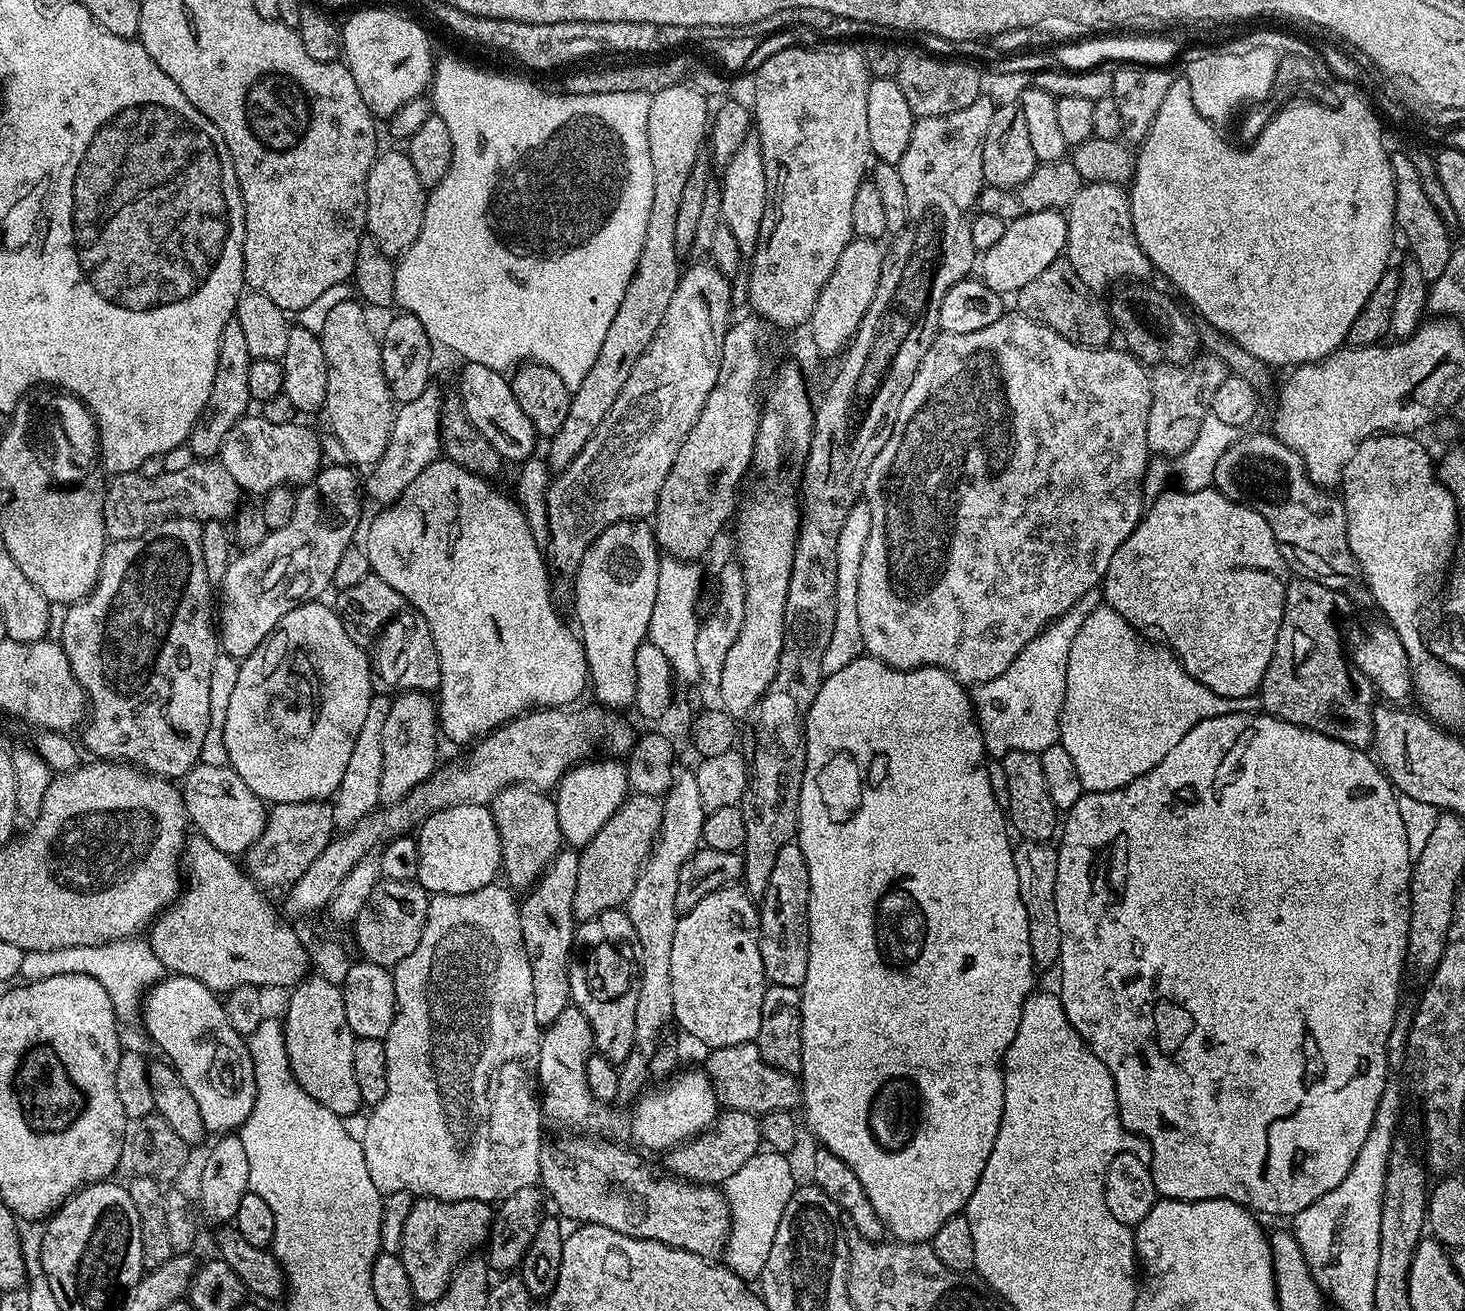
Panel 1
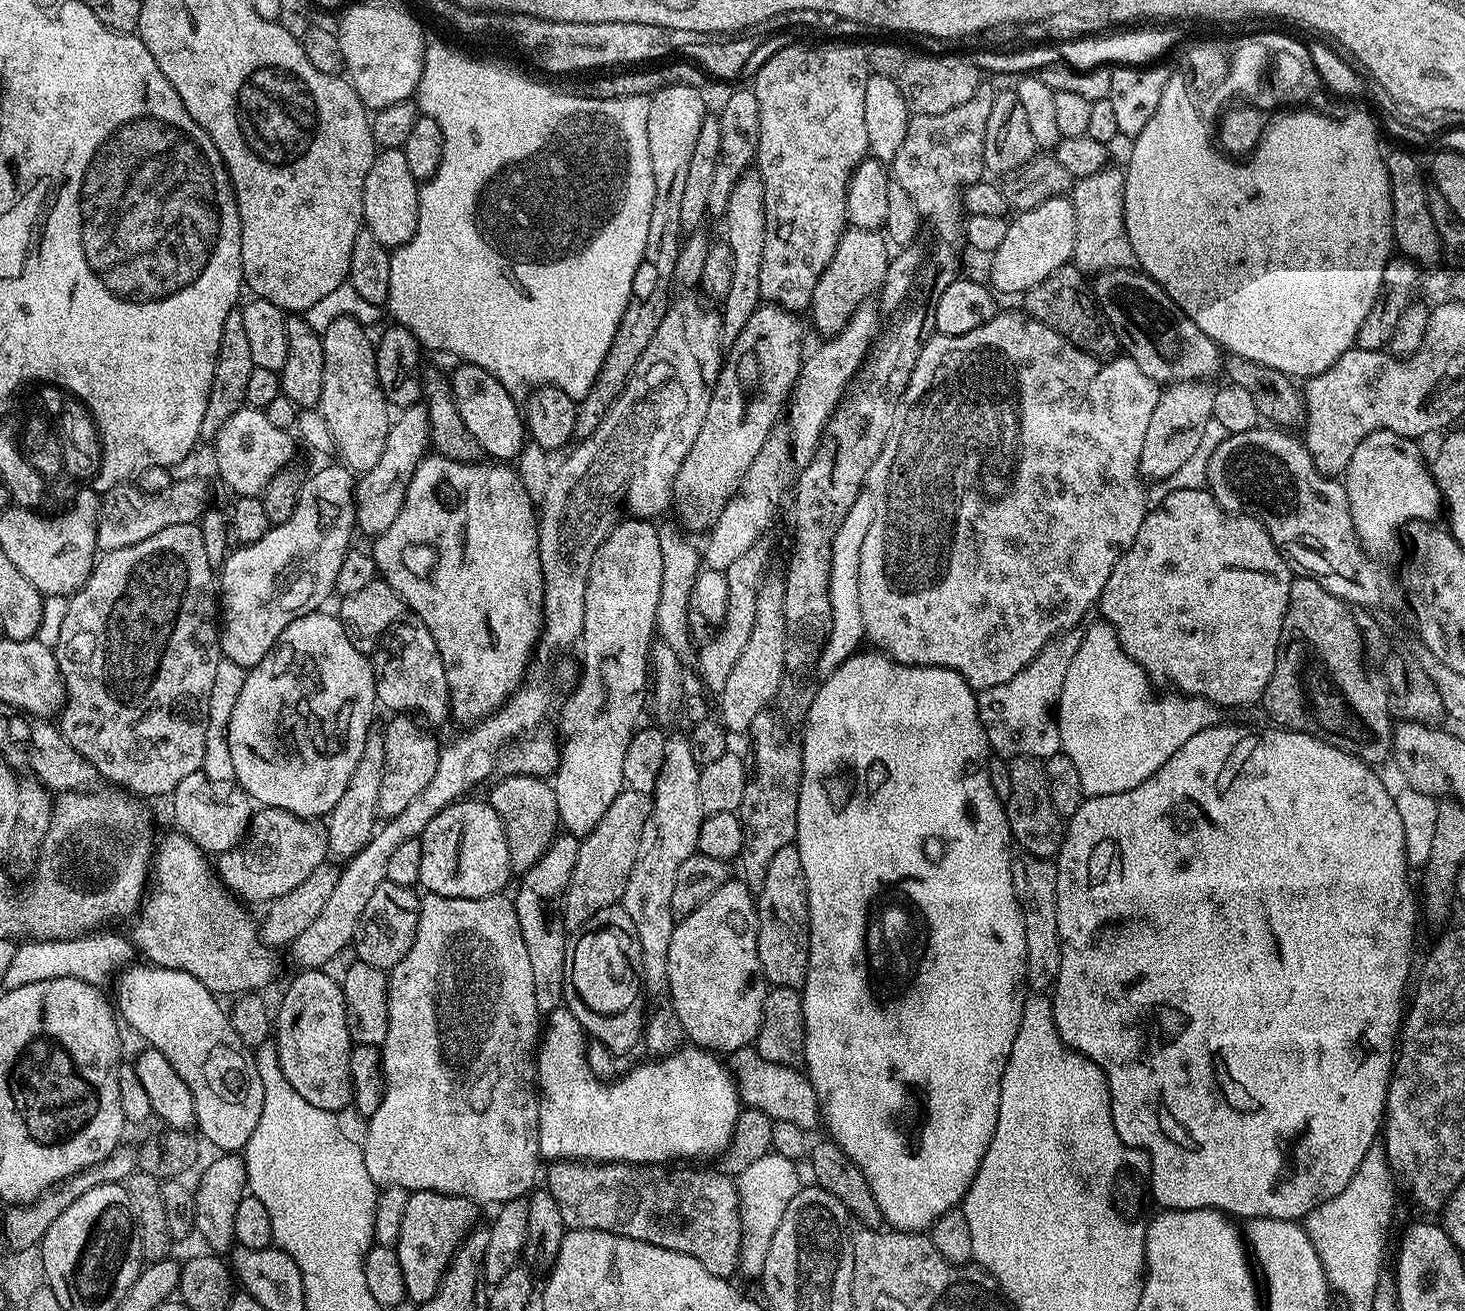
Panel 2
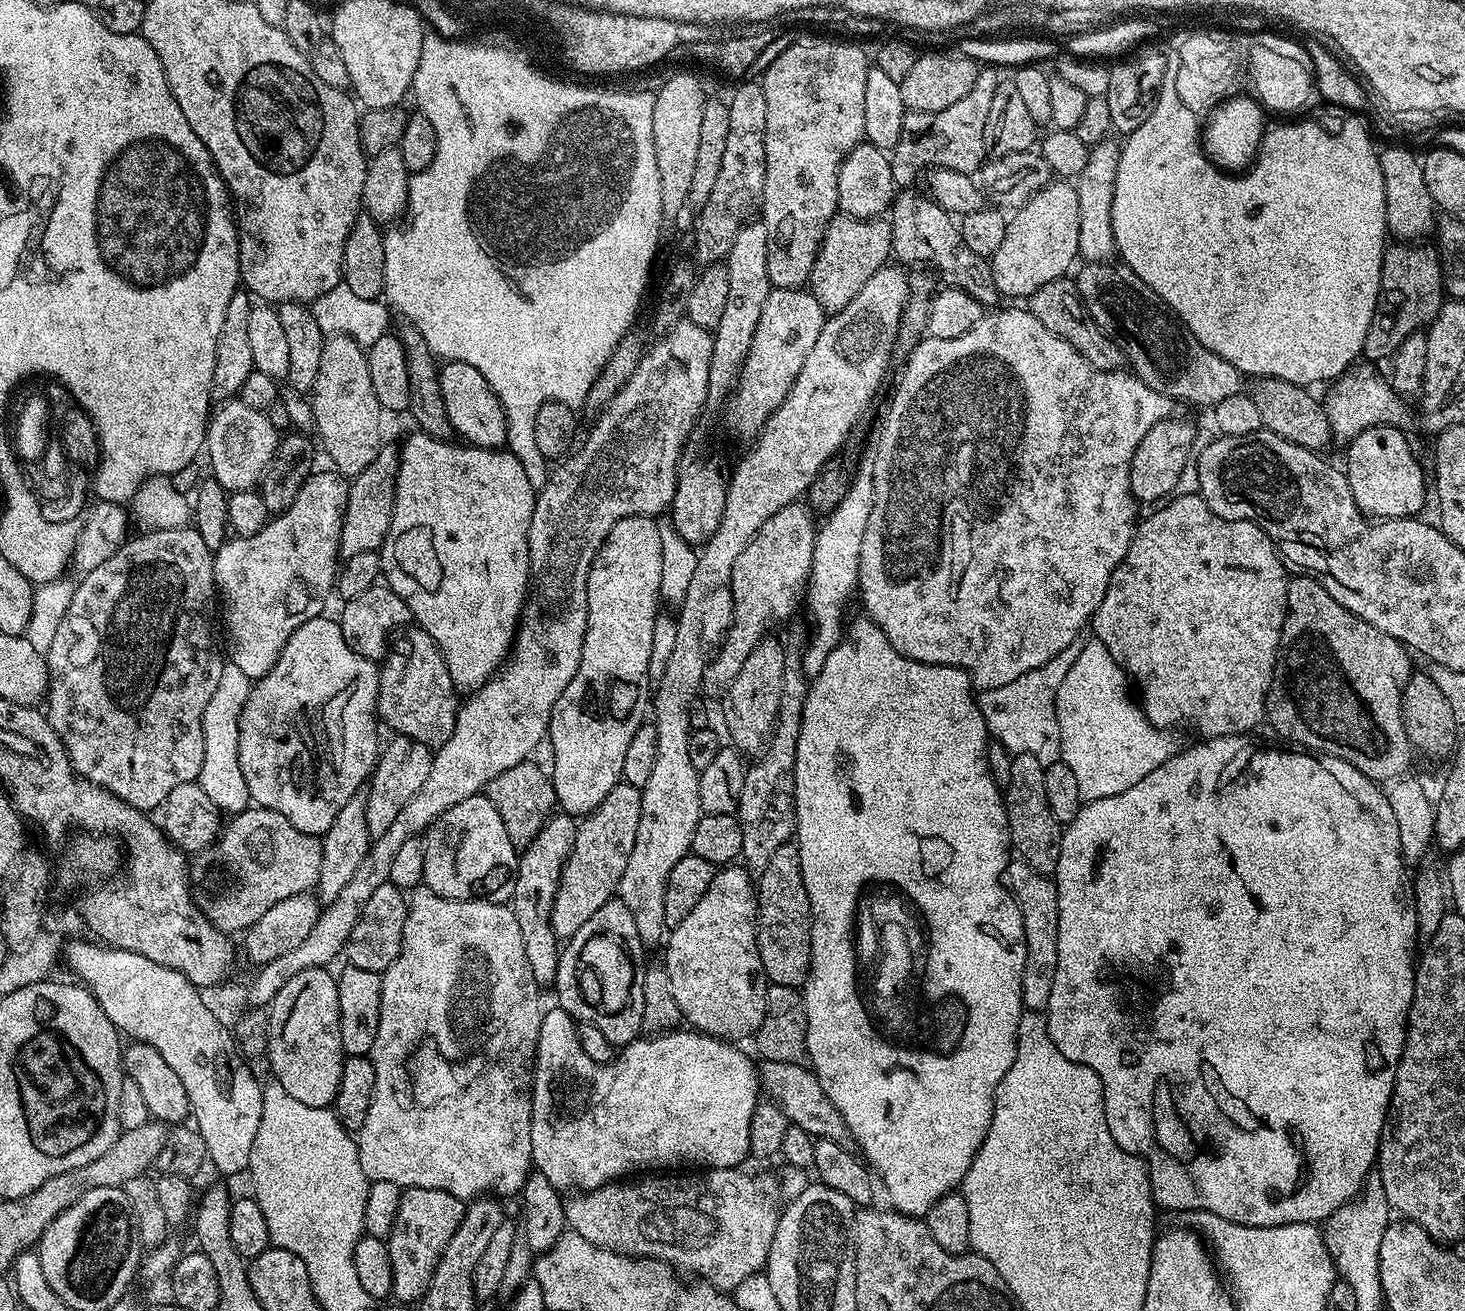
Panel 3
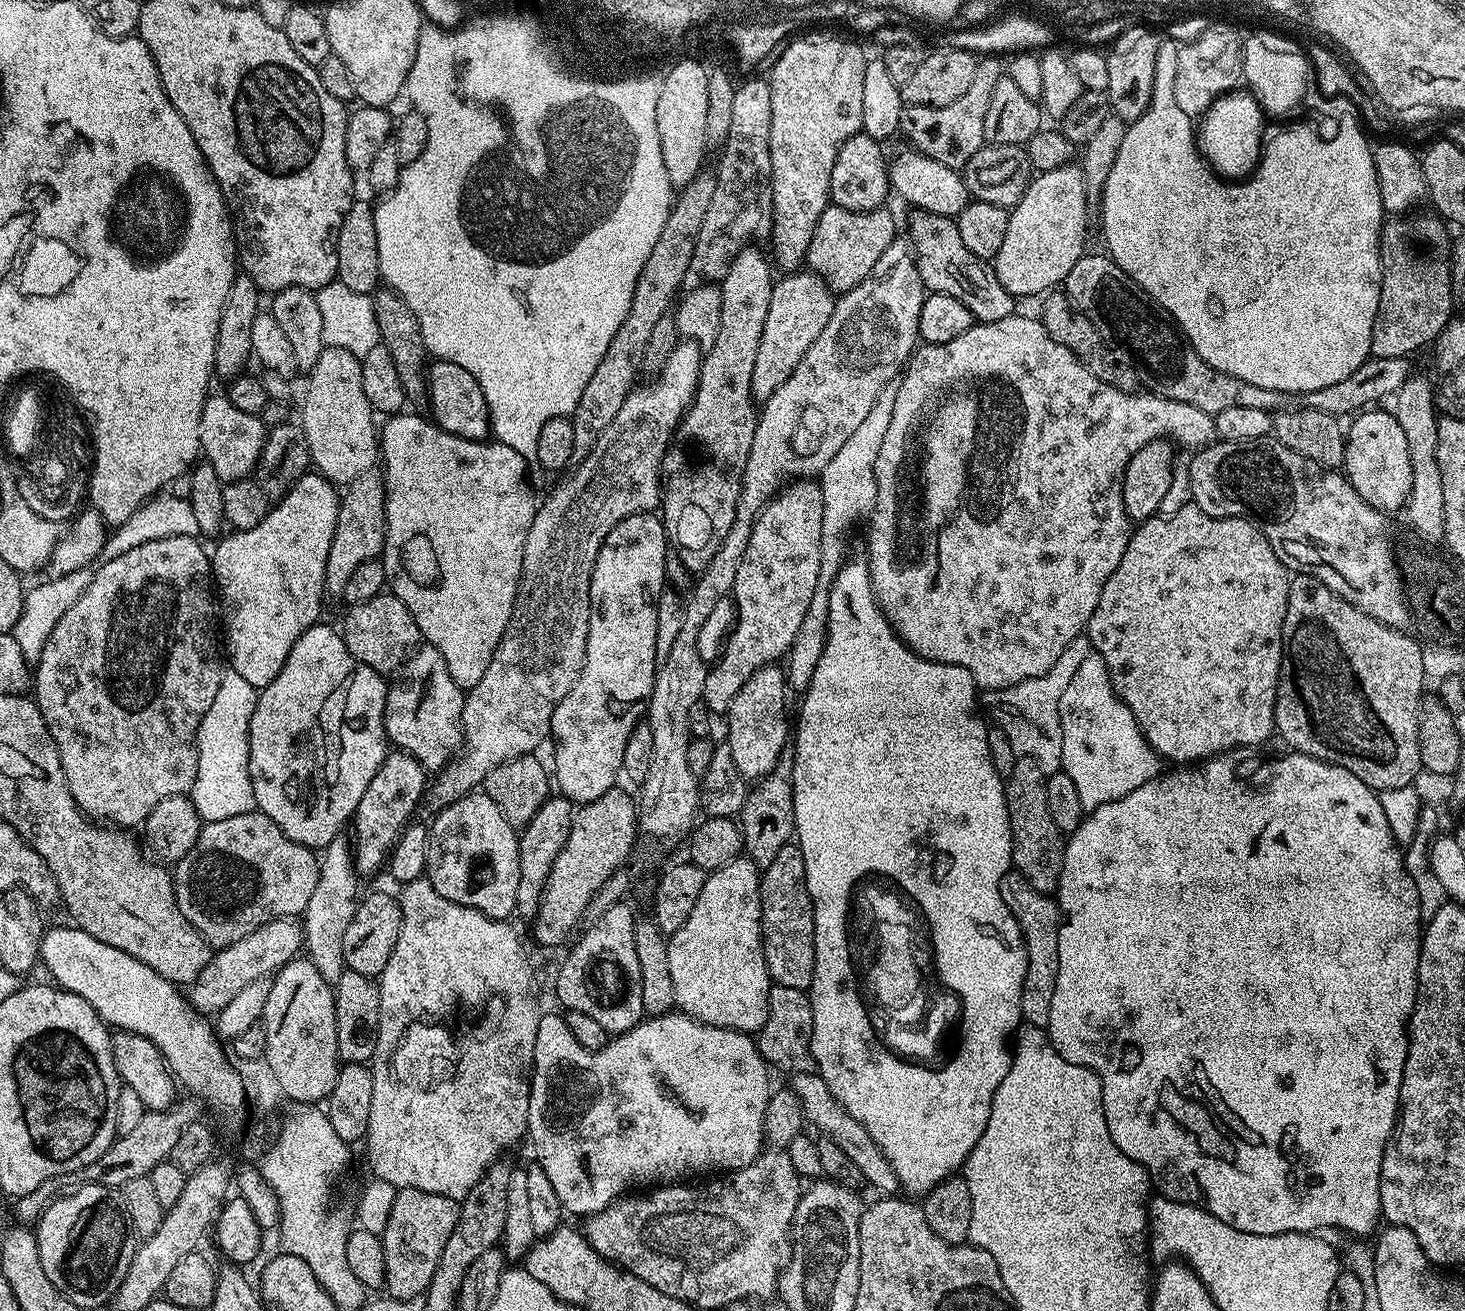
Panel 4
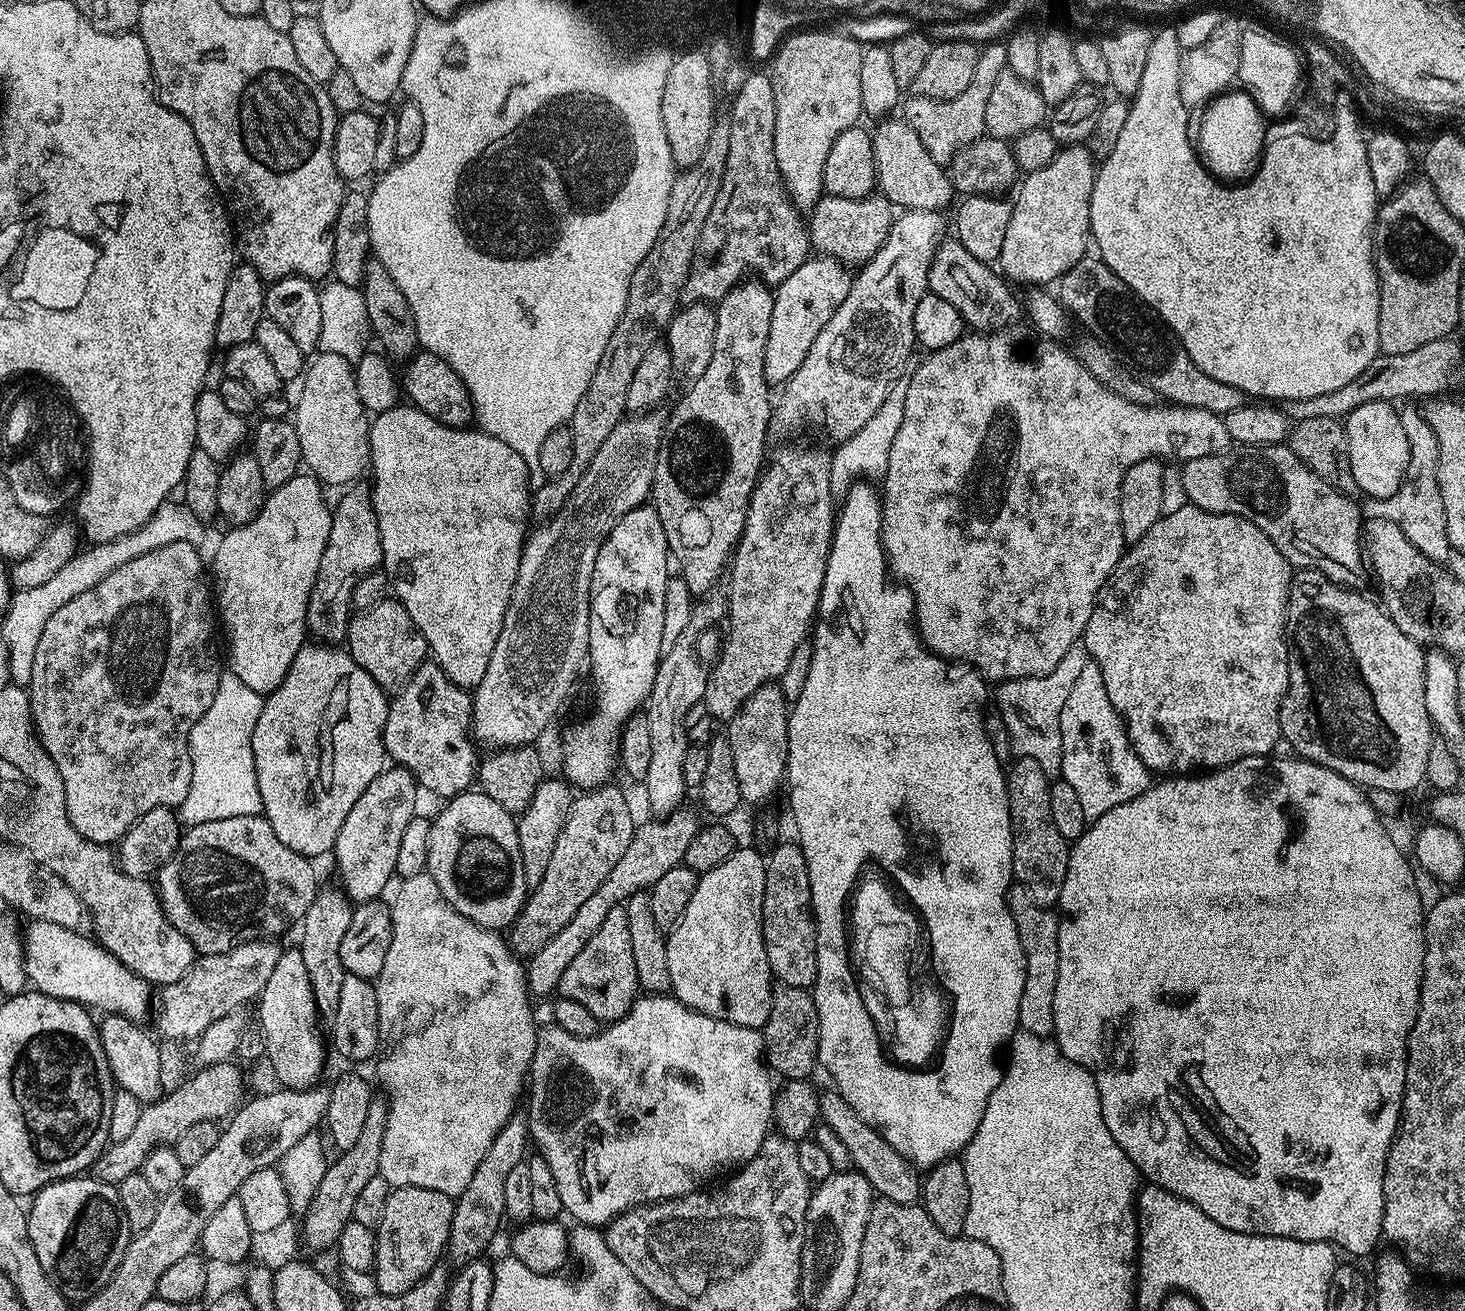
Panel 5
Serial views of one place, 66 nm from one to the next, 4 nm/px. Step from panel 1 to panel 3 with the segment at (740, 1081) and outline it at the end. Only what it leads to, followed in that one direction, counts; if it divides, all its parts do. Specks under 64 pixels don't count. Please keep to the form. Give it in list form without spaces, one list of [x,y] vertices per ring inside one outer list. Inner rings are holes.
[[[766,1060],[759,1065],[758,1075],[763,1091],[767,1095],[768,1092],[772,1095],[769,1096],[771,1103],[782,1109],[789,1125],[806,1130],[806,1134],[810,1134],[813,1138],[838,1142],[838,1146],[846,1149],[853,1147],[854,1141],[846,1122],[838,1114],[834,1102],[830,1102],[830,1098],[826,1098],[826,1090],[822,1090],[816,1073],[812,1071],[811,1067],[804,1064]]]

